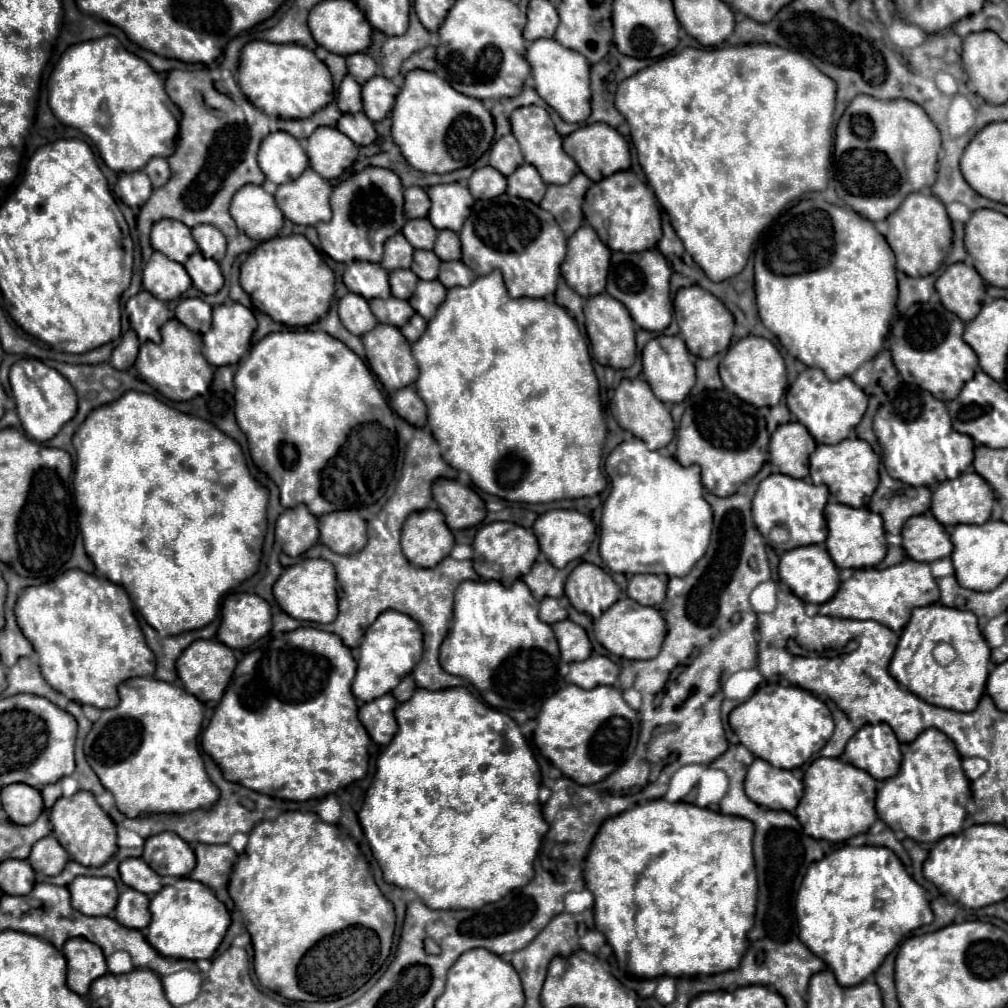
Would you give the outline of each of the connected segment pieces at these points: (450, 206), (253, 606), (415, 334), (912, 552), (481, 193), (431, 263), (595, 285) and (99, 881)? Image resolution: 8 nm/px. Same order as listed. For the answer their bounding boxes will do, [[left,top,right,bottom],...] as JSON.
[[428,183,474,231],[216,593,272,649],[400,315,426,343],[902,515,954,563],[468,165,506,199],[412,251,440,279],[562,225,610,297],[70,877,118,915]]

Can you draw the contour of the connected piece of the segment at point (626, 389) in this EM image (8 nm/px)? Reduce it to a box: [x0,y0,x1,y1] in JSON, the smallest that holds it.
[610,379,674,449]

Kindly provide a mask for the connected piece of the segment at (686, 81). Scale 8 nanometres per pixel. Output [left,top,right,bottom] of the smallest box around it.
[616,43,836,281]

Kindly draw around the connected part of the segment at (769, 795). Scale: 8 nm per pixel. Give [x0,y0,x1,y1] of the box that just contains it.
[744,759,804,811]

